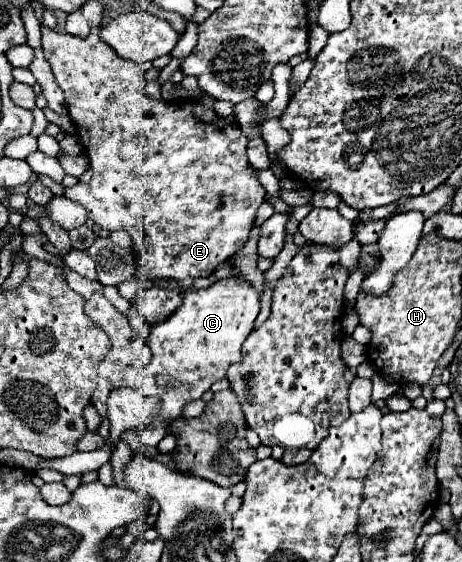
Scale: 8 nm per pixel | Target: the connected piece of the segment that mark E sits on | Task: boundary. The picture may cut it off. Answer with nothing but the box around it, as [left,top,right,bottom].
[43,26,267,290]

